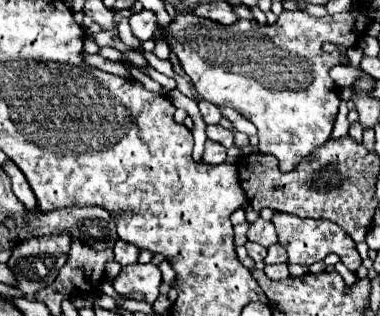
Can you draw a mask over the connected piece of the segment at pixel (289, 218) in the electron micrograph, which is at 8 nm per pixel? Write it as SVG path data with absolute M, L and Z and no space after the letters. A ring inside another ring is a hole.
M275 213L271 221L277 229L279 243L285 247L285 251L289 255L289 263L299 263L299 265L309 267L317 261L323 261L329 253L335 253L341 257L341 263L349 271L357 271L361 267L361 257L355 249L355 243L349 239L349 235L341 227L335 227L335 223L315 221L315 219L299 219L295 215L283 215L283 213Z

